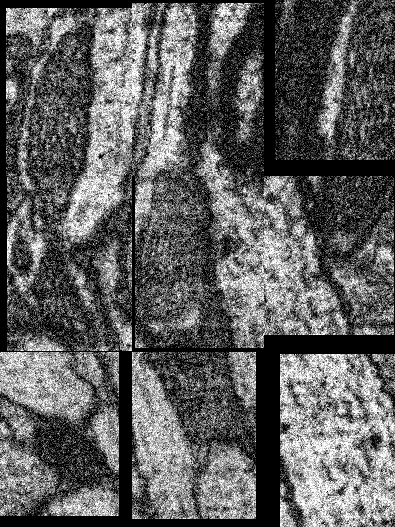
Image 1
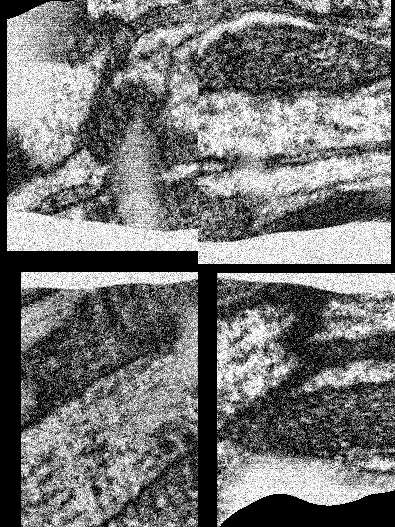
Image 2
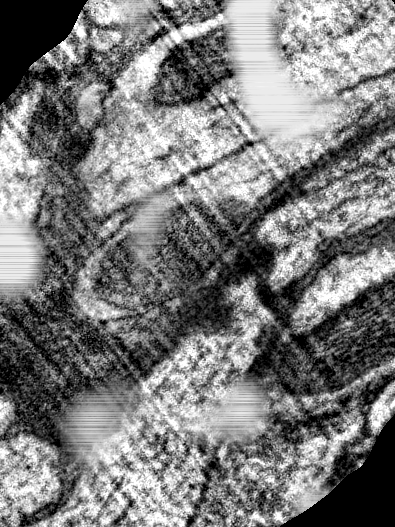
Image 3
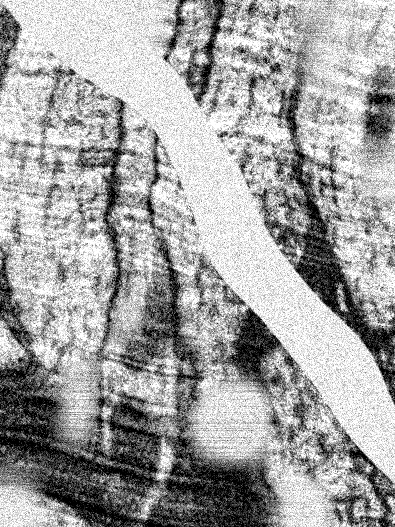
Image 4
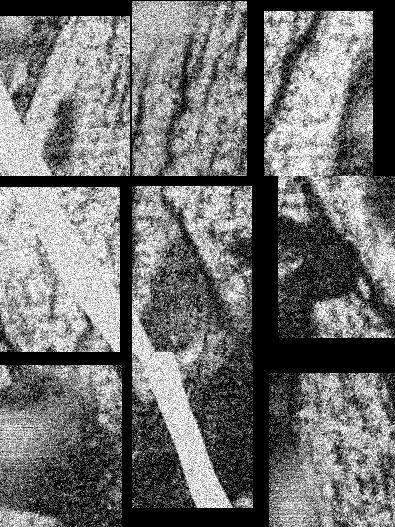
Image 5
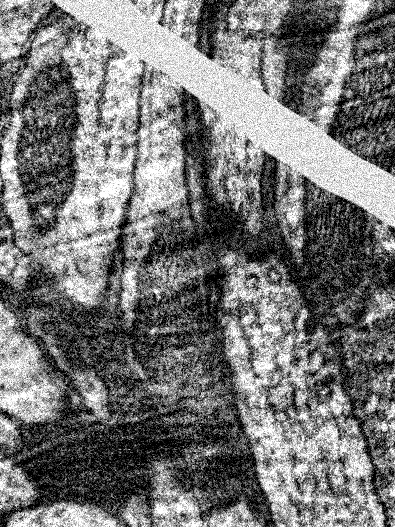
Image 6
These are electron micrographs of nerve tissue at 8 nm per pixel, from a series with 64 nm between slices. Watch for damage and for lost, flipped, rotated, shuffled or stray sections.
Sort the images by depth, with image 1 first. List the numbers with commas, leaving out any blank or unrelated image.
1, 2, 6, 3, 5, 4

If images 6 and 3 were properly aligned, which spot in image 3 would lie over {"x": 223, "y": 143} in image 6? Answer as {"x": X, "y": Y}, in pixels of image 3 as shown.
{"x": 329, "y": 199}

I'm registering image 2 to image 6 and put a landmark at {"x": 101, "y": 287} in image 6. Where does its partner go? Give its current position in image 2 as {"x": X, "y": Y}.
{"x": 173, "y": 145}

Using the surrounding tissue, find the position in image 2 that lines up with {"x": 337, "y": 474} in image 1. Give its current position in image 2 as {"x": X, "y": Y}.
{"x": 58, "y": 458}

